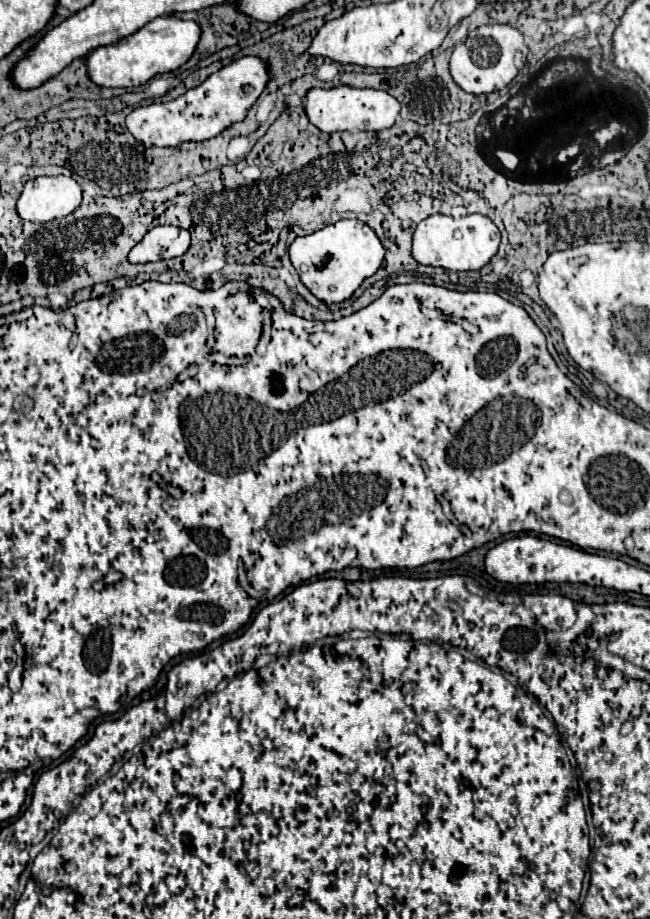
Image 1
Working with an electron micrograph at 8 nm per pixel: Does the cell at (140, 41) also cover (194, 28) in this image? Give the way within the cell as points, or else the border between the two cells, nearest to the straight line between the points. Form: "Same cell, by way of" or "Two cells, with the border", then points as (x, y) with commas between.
Same cell, by way of (167, 42)

